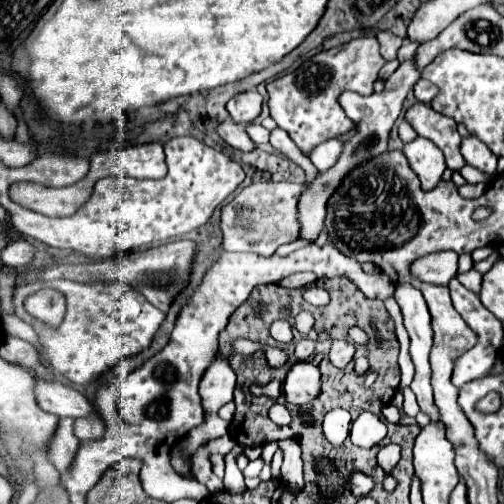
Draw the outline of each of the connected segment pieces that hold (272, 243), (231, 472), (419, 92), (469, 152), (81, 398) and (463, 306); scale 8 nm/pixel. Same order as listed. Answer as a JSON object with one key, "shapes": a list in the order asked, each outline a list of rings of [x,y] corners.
{"shapes":[[[[253,183],[245,187],[235,199],[223,207],[221,213],[221,229],[225,233],[225,251],[251,251],[257,255],[273,255],[277,247],[297,241],[301,237],[301,223],[299,223],[299,197],[301,197],[303,185],[297,183]]],[[[235,445],[231,453],[225,455],[225,463],[227,463],[227,469],[225,469],[225,477],[223,477],[223,483],[225,483],[225,489],[229,493],[243,493],[247,487],[243,483],[243,473],[239,471],[237,467],[237,457],[245,451],[243,445]]],[[[420,78],[414,85],[413,92],[417,101],[431,103],[431,99],[437,95],[437,87],[433,83],[429,83],[427,79]]],[[[469,135],[467,139],[463,139],[461,155],[465,157],[465,161],[471,167],[475,167],[475,169],[487,173],[491,179],[495,179],[495,175],[497,175],[497,157],[477,137]]],[[[37,379],[35,395],[37,395],[39,407],[57,417],[81,419],[81,417],[91,417],[95,413],[91,401],[87,401],[87,397],[83,393],[79,393],[73,387],[63,385],[63,383]]],[[[455,277],[449,281],[449,289],[451,289],[451,299],[453,299],[453,307],[455,311],[463,317],[463,321],[469,325],[469,329],[475,331],[477,335],[477,345],[471,347],[469,351],[465,351],[461,357],[455,359],[455,373],[451,377],[453,385],[455,387],[461,387],[463,383],[467,381],[473,381],[473,379],[479,379],[479,377],[485,377],[487,371],[493,367],[495,359],[497,359],[497,353],[501,351],[501,339],[503,339],[503,329],[501,329],[501,321],[483,307],[479,295],[471,293],[469,289],[465,289]]]]}

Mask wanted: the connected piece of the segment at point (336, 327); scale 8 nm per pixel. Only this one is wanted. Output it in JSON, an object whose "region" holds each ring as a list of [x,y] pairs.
{"region":[[[335,277],[335,279],[319,279],[321,287],[327,289],[327,293],[331,295],[331,301],[329,305],[323,307],[315,307],[307,305],[305,303],[305,309],[310,309],[315,318],[315,324],[309,332],[309,338],[315,343],[322,344],[317,341],[320,333],[329,333],[331,339],[349,339],[349,329],[355,325],[355,319],[353,319],[353,313],[357,313],[359,317],[377,317],[377,321],[387,321],[387,337],[393,337],[393,323],[391,323],[391,317],[389,313],[385,311],[385,305],[383,301],[371,301],[367,297],[363,297],[363,293],[359,293],[359,289],[355,287],[353,281],[347,281],[347,277]]]}

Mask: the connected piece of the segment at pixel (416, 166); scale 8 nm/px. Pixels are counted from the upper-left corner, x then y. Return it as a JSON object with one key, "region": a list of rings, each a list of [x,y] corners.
{"region":[[[417,137],[411,143],[405,143],[403,153],[409,159],[411,169],[419,175],[421,187],[425,191],[433,189],[447,169],[443,153],[439,153],[439,149],[435,149],[435,145],[431,145],[431,141],[425,137]]]}

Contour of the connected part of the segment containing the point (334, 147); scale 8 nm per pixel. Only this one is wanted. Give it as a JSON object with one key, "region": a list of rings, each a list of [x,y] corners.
{"region":[[[331,139],[327,143],[323,143],[321,147],[313,149],[311,153],[311,163],[319,169],[325,171],[327,167],[331,169],[335,165],[335,161],[339,161],[339,153],[343,151],[343,141],[341,139]]]}

